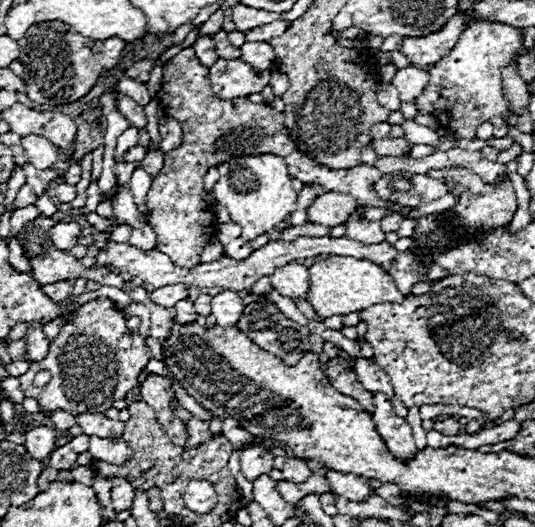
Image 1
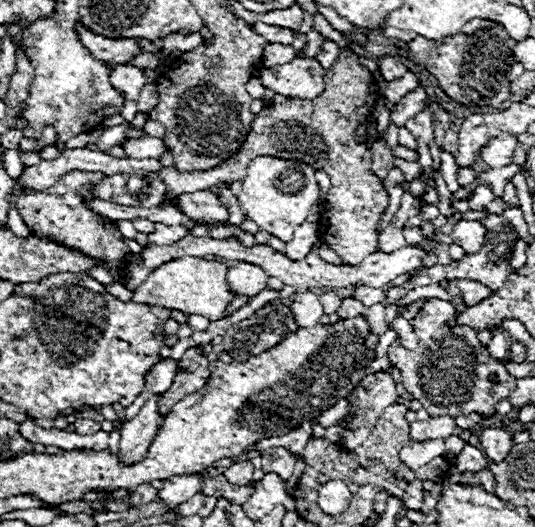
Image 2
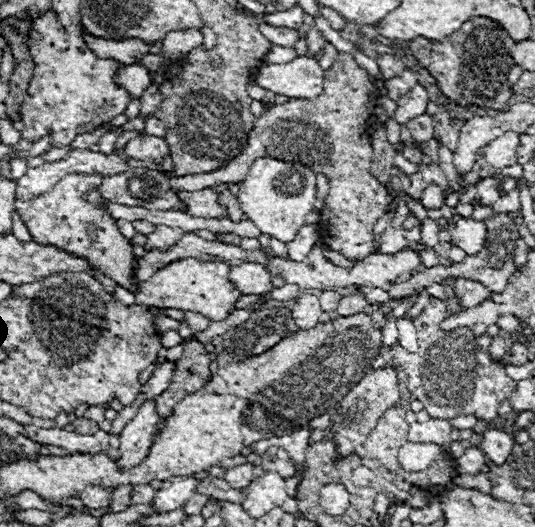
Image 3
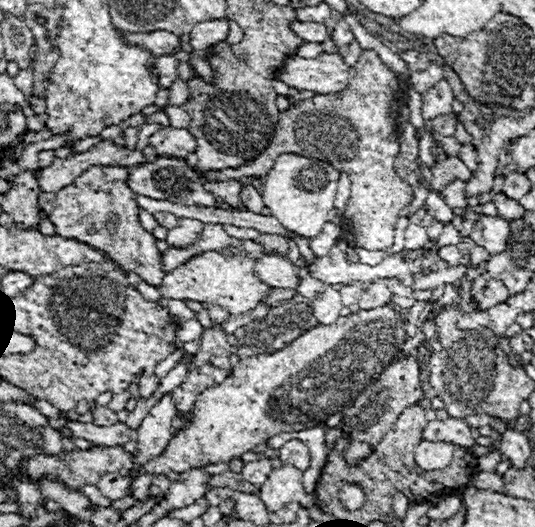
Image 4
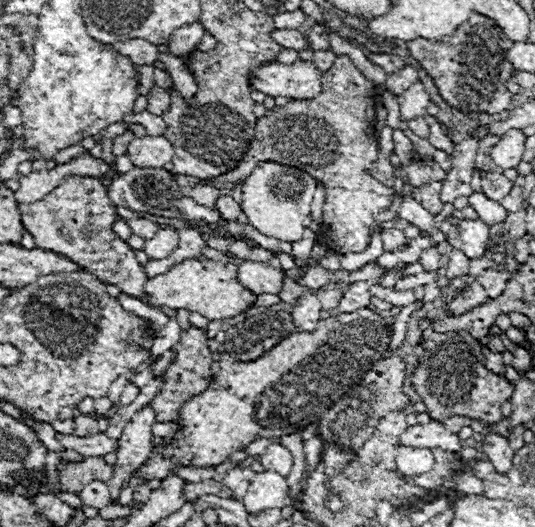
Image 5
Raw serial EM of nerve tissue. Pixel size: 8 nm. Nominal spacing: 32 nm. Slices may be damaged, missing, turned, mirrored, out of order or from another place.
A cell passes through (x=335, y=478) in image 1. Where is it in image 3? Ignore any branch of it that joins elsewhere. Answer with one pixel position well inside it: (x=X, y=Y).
(x=176, y=492)

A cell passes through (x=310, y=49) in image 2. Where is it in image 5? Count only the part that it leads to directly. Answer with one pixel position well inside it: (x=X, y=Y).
(x=320, y=41)

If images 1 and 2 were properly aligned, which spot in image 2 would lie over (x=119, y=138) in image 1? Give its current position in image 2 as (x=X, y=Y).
(x=415, y=138)

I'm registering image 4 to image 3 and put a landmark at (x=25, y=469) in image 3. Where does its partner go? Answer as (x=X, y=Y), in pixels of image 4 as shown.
(x=43, y=459)

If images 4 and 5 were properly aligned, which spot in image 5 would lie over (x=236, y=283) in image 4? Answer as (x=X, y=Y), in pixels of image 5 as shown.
(x=215, y=290)

